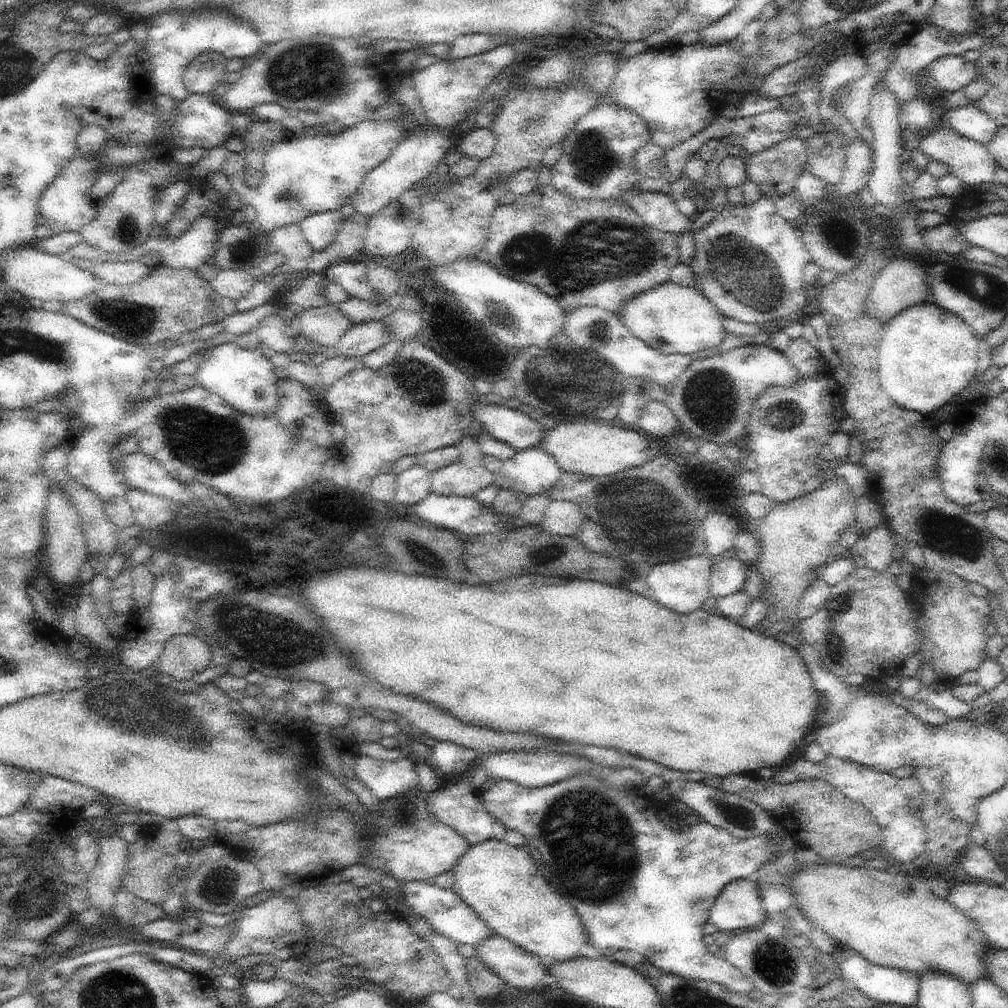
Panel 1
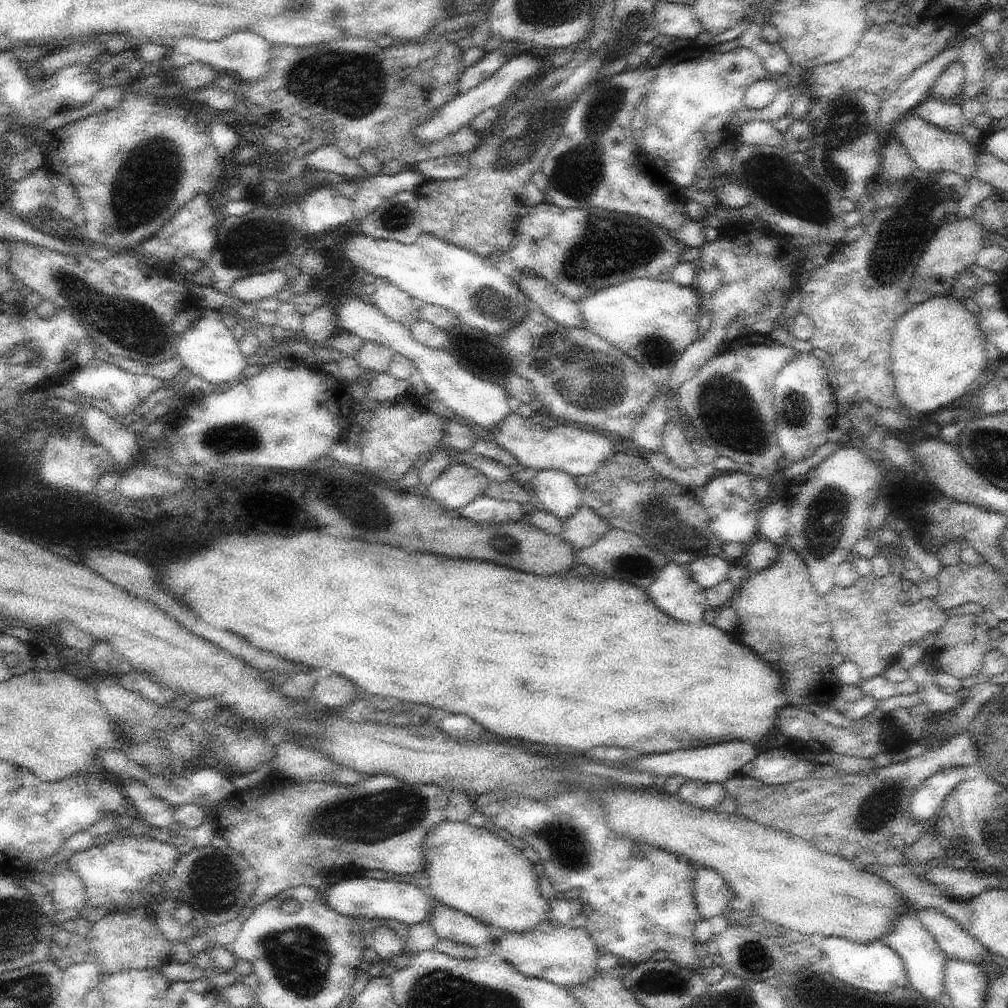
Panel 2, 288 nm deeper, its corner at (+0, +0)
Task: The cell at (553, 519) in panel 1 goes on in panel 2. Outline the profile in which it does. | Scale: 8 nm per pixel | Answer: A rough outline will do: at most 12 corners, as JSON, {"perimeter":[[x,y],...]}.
{"perimeter":[[581,506],[563,522],[561,536],[575,552],[611,530],[597,512]]}

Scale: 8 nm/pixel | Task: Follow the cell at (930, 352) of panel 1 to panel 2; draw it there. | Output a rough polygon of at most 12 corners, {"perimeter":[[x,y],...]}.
{"perimeter":[[951,294],[893,328],[891,376],[915,416],[985,372],[977,318]]}

